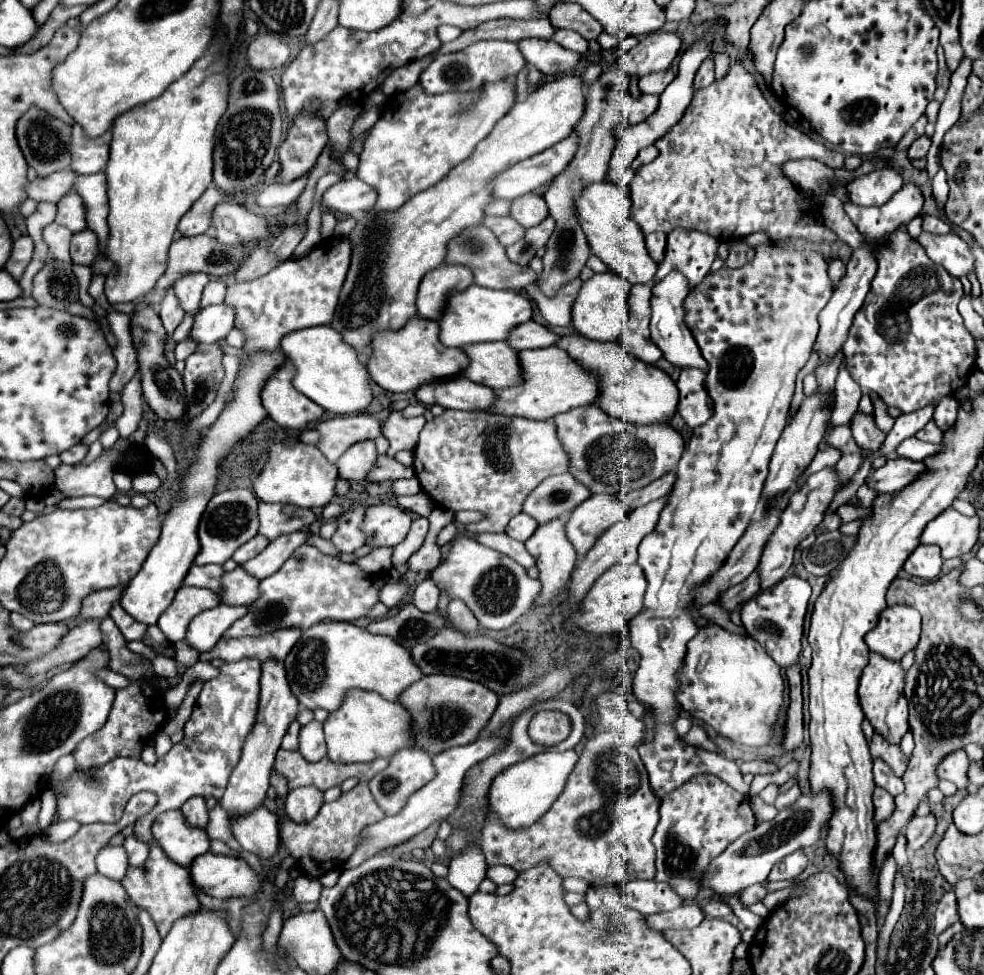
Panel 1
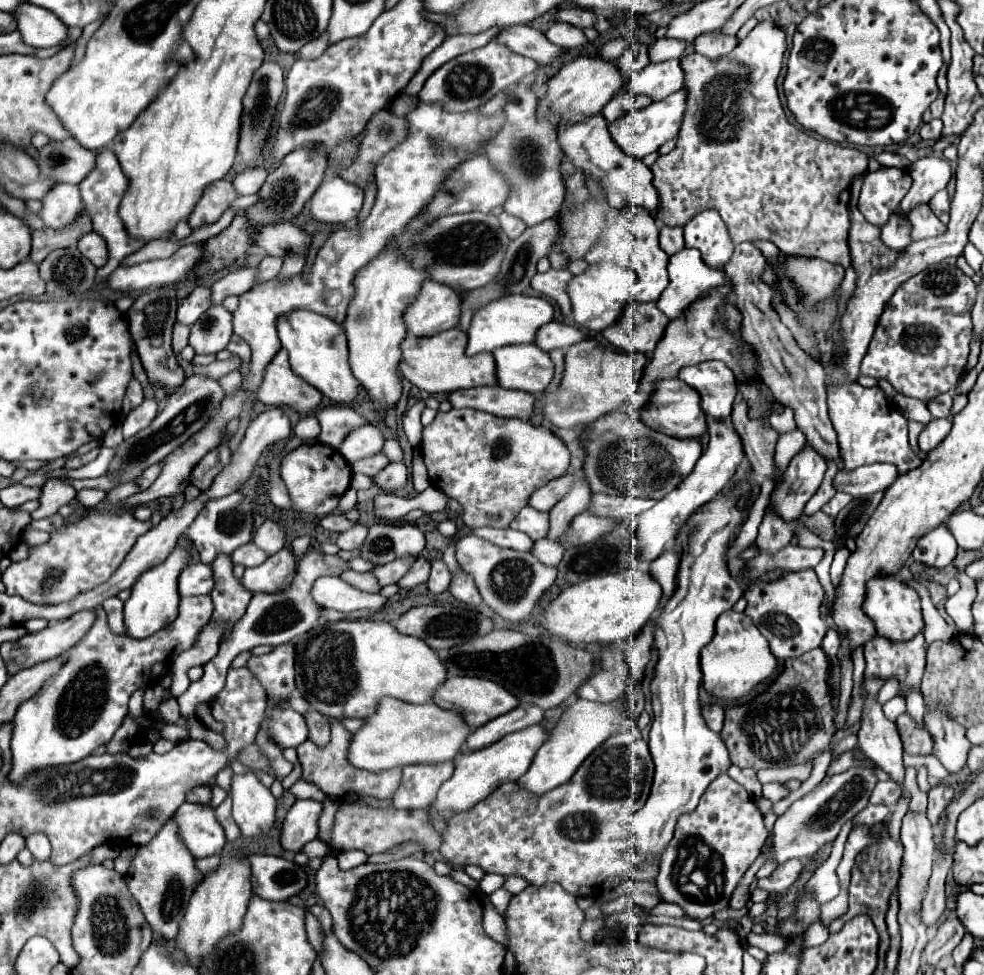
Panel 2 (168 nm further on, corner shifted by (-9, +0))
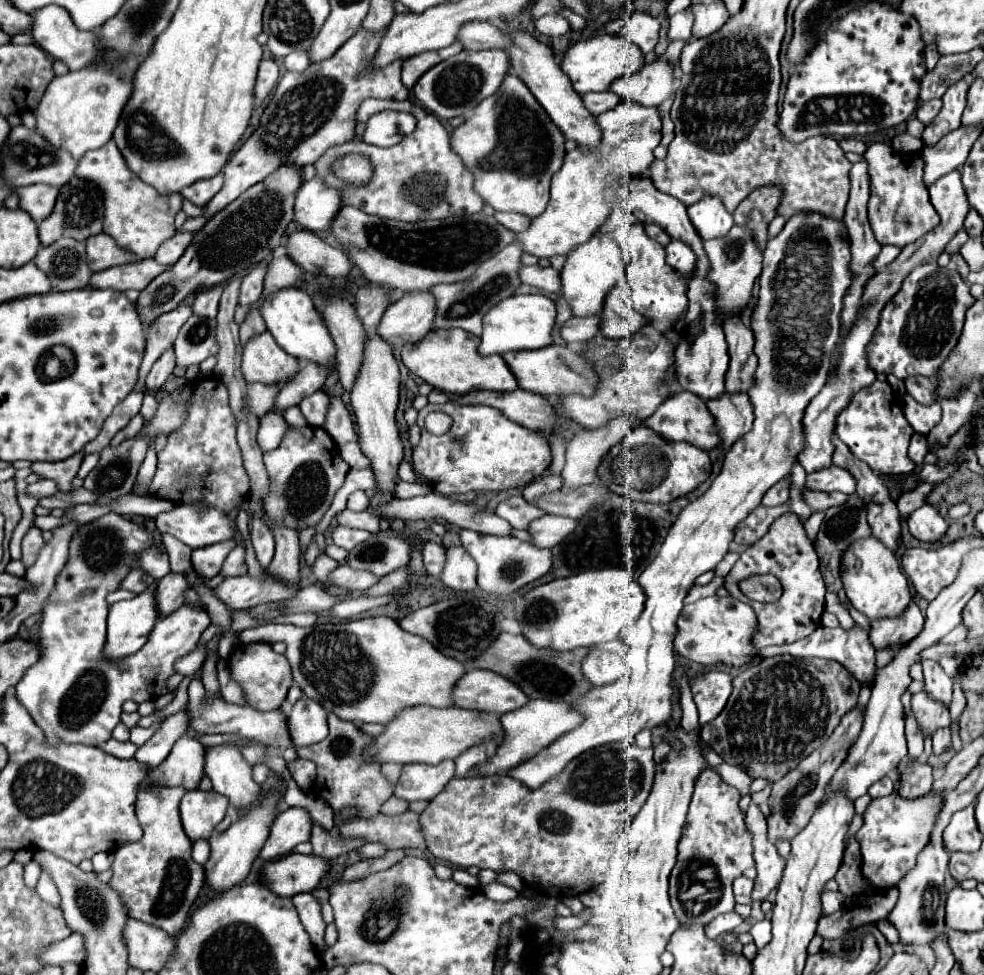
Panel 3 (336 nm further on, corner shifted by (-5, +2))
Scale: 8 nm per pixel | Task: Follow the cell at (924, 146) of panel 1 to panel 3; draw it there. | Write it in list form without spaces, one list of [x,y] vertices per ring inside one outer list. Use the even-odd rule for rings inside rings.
[[[930,100],[930,102],[922,104],[922,106],[916,110],[916,118],[918,118],[924,126],[928,126],[928,124],[936,118],[936,114],[940,112],[940,108],[942,108],[942,100]]]

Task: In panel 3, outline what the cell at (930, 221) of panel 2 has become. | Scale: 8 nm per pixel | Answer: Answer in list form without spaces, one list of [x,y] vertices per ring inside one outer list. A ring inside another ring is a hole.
[[[876,142],[868,146],[864,158],[870,166],[868,220],[876,240],[880,244],[894,244],[898,248],[904,248],[928,230],[934,230],[934,222],[940,222],[940,218],[928,200],[926,186],[922,184],[924,162],[920,154],[914,154],[914,162],[910,162],[890,146]]]

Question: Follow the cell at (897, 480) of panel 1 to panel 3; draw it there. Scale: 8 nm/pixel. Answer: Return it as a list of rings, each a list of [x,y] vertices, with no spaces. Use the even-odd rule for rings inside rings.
[[[830,466],[814,474],[808,474],[806,486],[810,490],[822,490],[822,492],[844,492],[844,494],[856,492],[856,480],[846,468],[840,466]]]

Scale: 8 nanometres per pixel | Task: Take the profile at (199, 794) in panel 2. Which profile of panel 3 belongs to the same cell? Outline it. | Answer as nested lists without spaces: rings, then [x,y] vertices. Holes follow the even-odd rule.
[[[182,736],[174,744],[168,758],[148,774],[148,782],[144,784],[144,787],[149,784],[160,783],[164,786],[182,786],[184,790],[196,790],[202,776],[204,776],[204,746],[190,736]]]

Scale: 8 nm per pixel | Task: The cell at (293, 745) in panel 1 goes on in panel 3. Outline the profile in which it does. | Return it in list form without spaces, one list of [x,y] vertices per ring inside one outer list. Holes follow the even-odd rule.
[[[192,680],[188,686],[188,702],[190,702],[190,726],[188,726],[188,736],[198,734],[238,734],[240,738],[254,740],[264,744],[270,750],[284,750],[292,746],[292,738],[288,732],[288,718],[284,710],[272,710],[272,712],[260,712],[254,710],[252,706],[236,706],[224,702],[220,696],[214,698],[212,704],[206,704],[206,690],[202,680]]]

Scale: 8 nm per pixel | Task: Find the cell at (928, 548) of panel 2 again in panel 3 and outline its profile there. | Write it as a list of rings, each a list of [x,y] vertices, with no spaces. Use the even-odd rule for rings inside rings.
[[[930,504],[920,506],[908,518],[910,534],[920,542],[940,542],[946,536],[948,522]]]

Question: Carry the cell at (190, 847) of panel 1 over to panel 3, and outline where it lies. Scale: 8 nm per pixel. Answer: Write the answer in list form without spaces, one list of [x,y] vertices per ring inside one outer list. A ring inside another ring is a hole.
[[[214,790],[186,792],[180,802],[180,816],[188,838],[192,842],[208,840],[214,828],[222,822],[226,808],[228,808],[228,798],[220,796]]]

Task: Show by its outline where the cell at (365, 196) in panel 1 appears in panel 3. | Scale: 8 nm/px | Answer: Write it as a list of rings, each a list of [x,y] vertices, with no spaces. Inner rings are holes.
[[[312,178],[304,182],[296,194],[294,218],[310,232],[328,230],[342,204],[344,202],[338,198],[338,190],[326,186],[320,178]]]

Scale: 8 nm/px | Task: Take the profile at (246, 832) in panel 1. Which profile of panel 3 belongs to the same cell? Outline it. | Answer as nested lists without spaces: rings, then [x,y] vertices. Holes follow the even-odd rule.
[[[212,746],[206,752],[206,766],[204,766],[206,776],[212,780],[214,790],[230,800],[230,806],[234,808],[248,808],[260,798],[260,784],[254,782],[252,778],[252,766],[244,762],[242,754],[236,750],[236,746]]]

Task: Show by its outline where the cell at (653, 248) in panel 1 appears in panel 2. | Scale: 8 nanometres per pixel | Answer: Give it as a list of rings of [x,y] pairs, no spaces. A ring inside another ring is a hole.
[[[662,226],[660,228],[660,248],[672,256],[684,248],[684,236],[680,226]]]

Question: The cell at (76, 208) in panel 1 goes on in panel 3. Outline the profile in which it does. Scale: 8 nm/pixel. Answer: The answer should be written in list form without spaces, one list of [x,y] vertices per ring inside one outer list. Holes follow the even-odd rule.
[[[34,184],[18,188],[16,194],[20,196],[20,208],[26,210],[34,222],[42,222],[42,218],[48,218],[50,210],[54,210],[58,188],[46,184]]]

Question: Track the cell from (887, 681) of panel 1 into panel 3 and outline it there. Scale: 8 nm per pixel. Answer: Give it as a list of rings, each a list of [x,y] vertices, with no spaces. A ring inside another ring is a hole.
[[[912,602],[908,610],[898,618],[874,620],[868,632],[870,644],[874,646],[874,650],[884,650],[884,648],[898,650],[898,646],[906,646],[910,638],[916,638],[922,632],[922,626],[924,626],[924,616]]]

